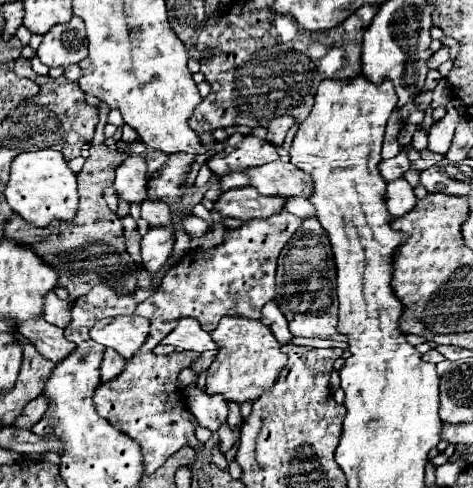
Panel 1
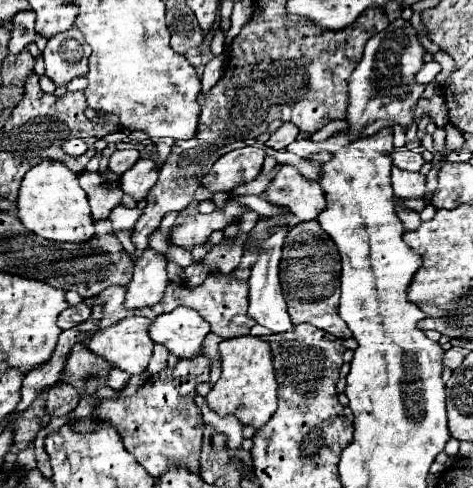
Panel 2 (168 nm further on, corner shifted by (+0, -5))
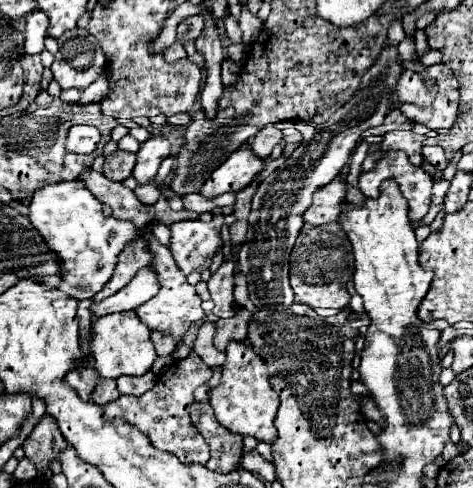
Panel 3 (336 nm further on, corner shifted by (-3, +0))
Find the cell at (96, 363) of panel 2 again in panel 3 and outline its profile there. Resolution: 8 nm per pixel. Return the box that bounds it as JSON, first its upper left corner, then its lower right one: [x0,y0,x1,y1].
[91,380,121,406]

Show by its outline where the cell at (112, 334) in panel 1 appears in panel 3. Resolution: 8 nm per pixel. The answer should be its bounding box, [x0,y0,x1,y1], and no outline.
[91,310,155,380]

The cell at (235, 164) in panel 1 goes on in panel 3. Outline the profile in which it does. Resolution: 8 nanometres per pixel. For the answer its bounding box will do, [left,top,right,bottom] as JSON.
[201,148,263,198]

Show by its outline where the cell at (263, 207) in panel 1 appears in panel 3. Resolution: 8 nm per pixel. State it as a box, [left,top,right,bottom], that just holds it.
[169,220,224,276]

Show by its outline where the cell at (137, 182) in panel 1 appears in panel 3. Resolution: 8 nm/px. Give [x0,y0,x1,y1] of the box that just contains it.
[133,136,171,184]

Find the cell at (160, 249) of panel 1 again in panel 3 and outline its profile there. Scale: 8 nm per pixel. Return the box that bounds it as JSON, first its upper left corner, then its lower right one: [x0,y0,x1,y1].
[89,266,159,318]

